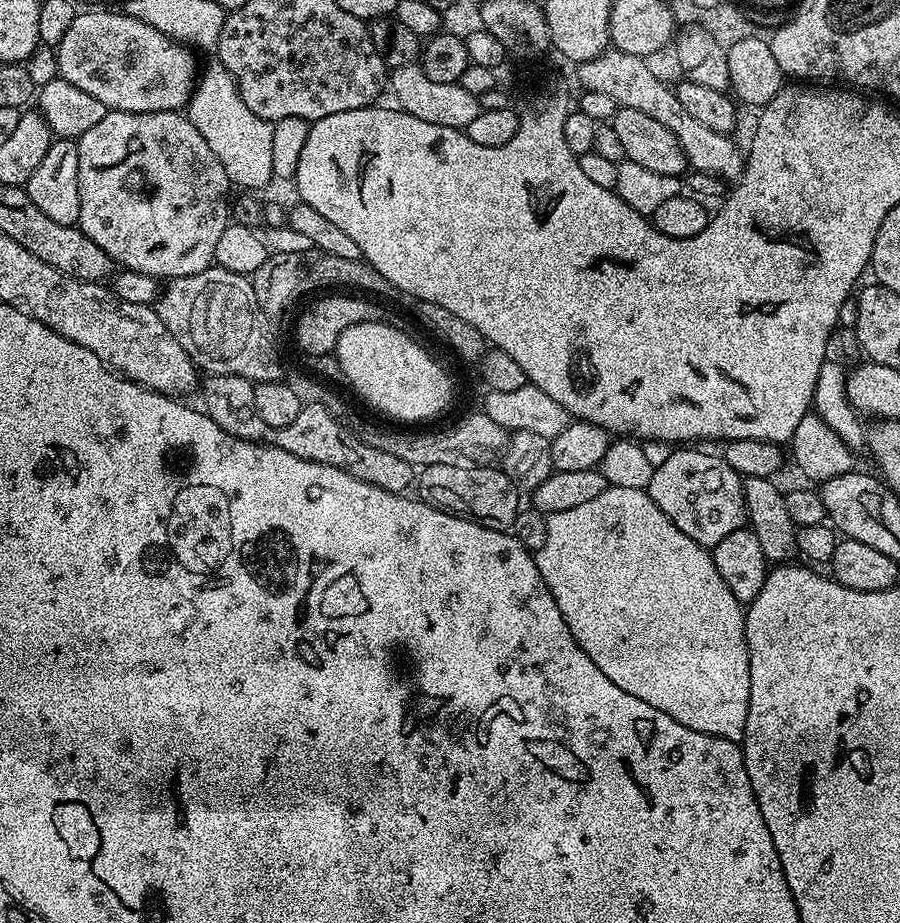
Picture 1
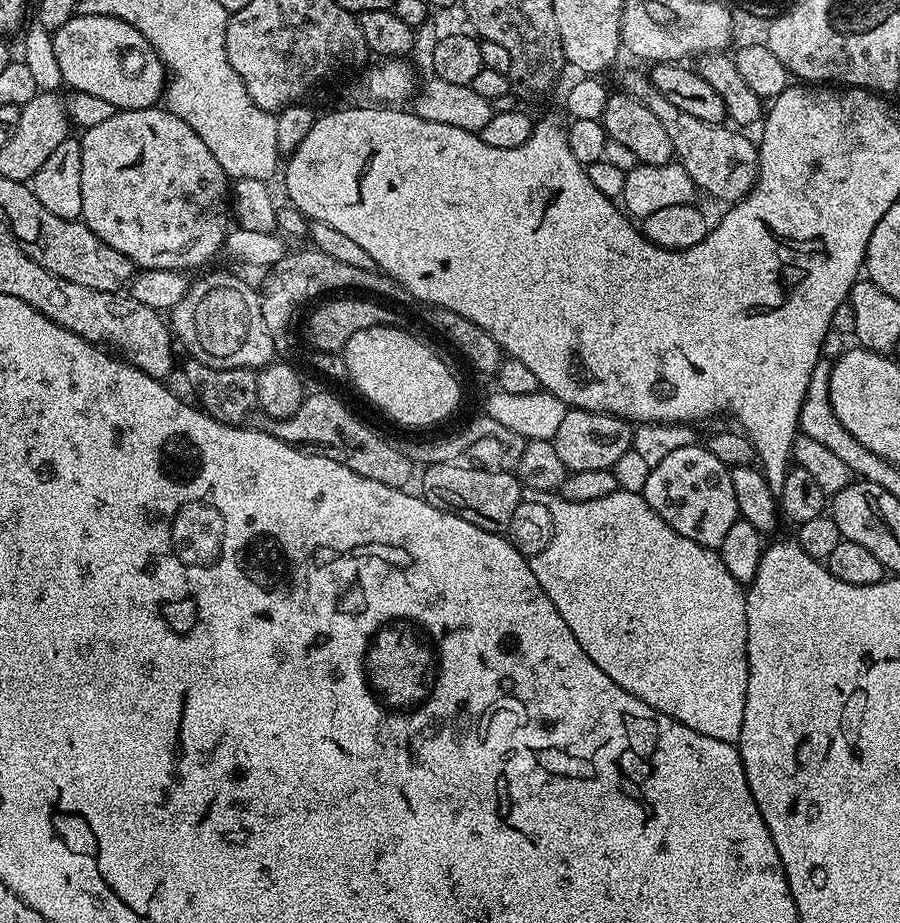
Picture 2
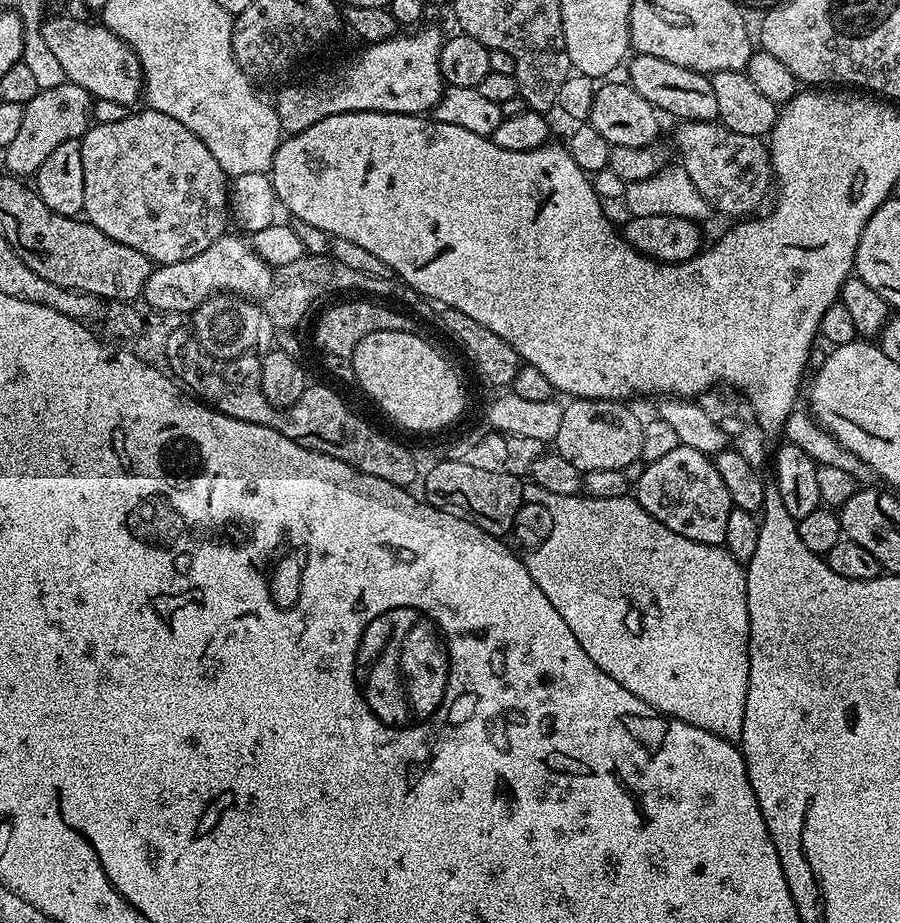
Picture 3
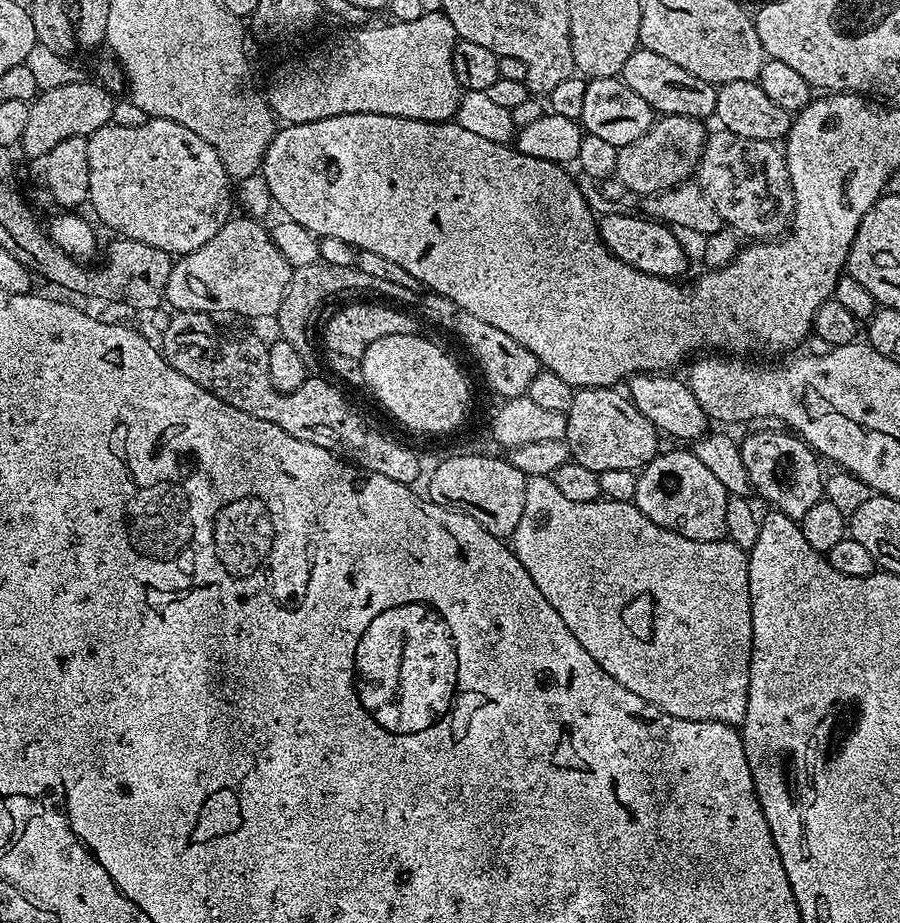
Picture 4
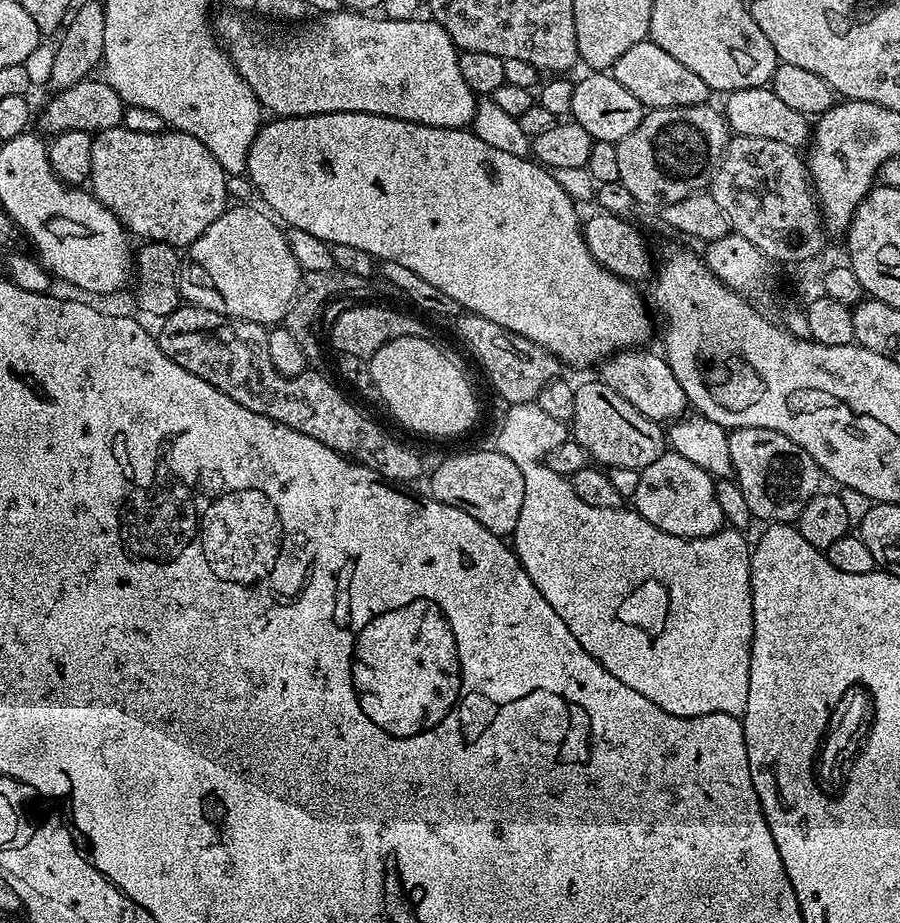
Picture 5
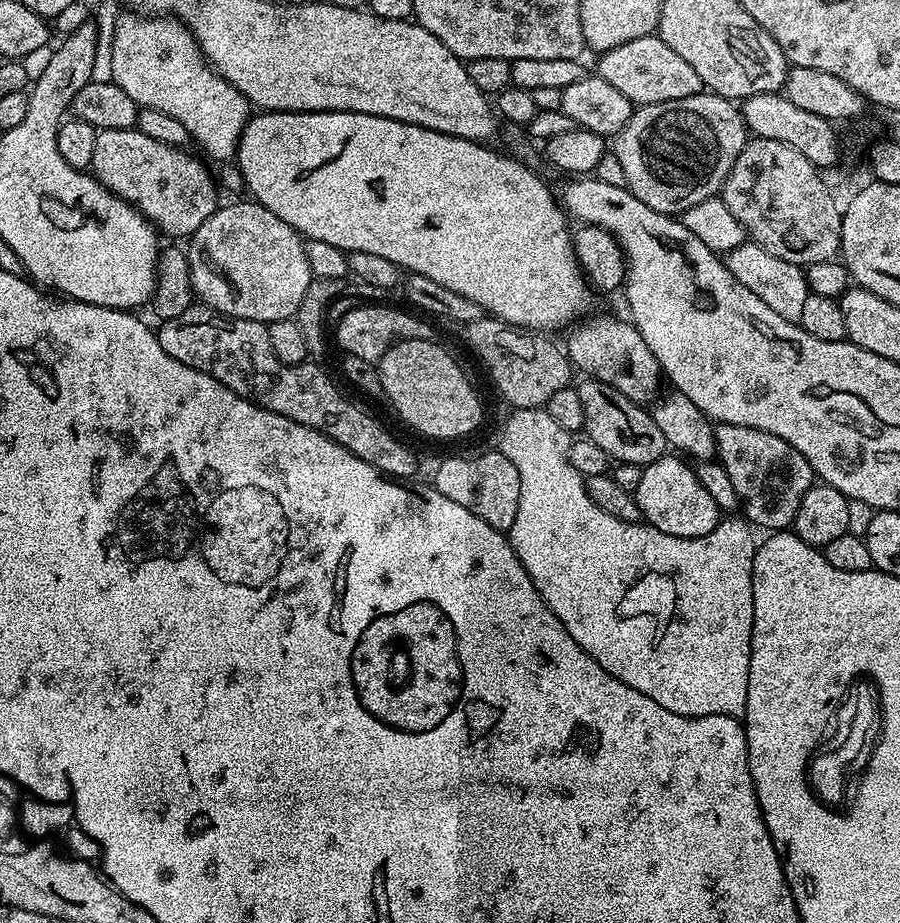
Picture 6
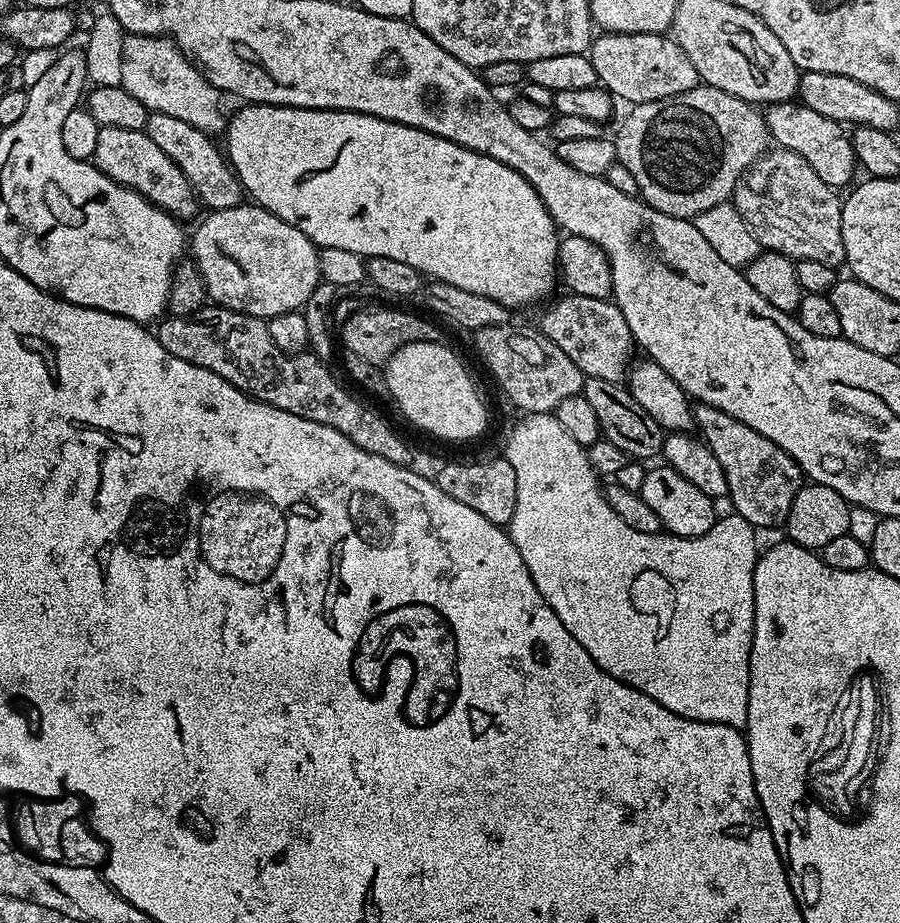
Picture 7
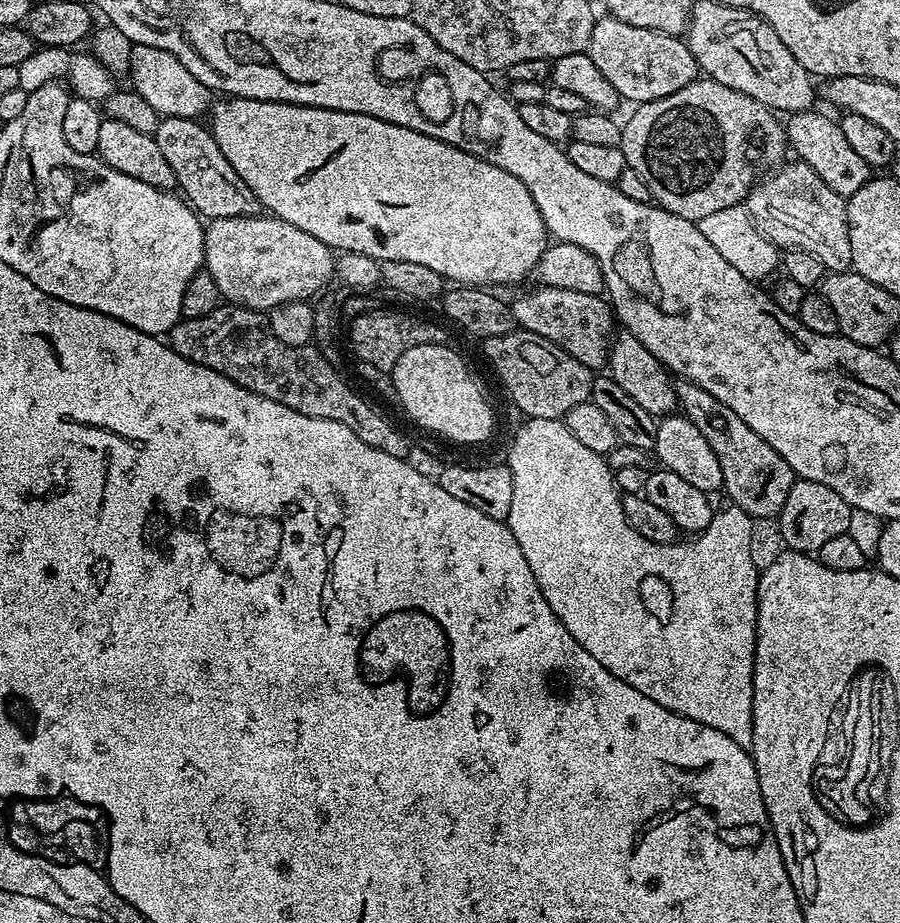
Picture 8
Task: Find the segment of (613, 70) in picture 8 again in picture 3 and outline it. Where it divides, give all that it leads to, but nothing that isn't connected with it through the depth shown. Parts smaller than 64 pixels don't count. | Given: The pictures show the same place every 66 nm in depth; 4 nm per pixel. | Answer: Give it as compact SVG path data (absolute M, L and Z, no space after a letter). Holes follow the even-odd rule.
M636 54L627 61L627 83L646 102L650 102L661 113L669 112L677 116L677 121L706 120L715 121L718 117L718 102L714 95L714 86L705 73L695 72L686 66L674 66L674 62L666 62L662 58L654 58L650 54Z

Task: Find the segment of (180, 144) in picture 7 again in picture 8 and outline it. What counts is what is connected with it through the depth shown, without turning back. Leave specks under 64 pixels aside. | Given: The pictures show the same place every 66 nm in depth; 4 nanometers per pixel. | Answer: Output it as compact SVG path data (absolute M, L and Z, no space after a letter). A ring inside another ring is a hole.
M166 116L161 119L154 133L158 150L162 150L170 170L174 170L176 188L182 193L183 199L209 221L261 215L260 199L254 190L250 190L250 186L246 186L246 182L242 182L242 178L238 178L238 170L226 162L226 154L218 150L218 142L214 142L211 131L200 123L199 119Z

